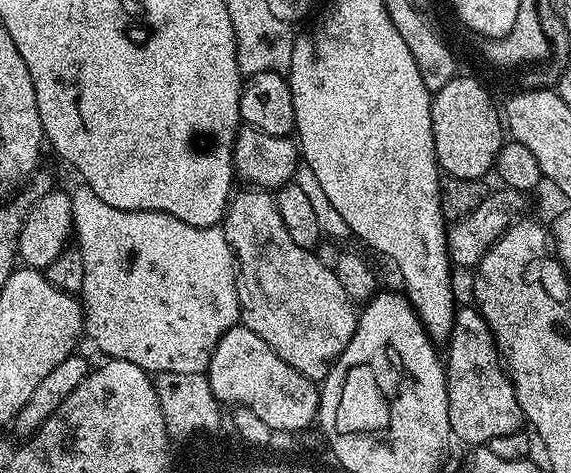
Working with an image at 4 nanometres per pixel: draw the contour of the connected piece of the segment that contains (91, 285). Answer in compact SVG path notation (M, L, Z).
M78 185L70 195L72 201L72 217L74 218L73 234L76 236L76 250L84 257L84 285L80 292L80 302L84 308L84 331L90 339L103 351L103 356L112 359L132 361L132 365L140 365L148 373L196 373L203 374L209 368L210 355L220 337L228 328L235 326L240 319L238 305L238 269L234 261L234 251L228 245L226 232L221 226L193 227L168 213L159 211L121 211L112 209L112 205L104 205L100 197L92 193L85 185Z

